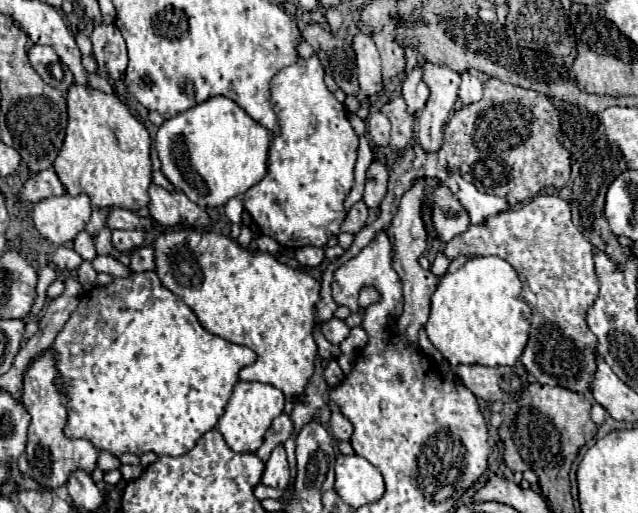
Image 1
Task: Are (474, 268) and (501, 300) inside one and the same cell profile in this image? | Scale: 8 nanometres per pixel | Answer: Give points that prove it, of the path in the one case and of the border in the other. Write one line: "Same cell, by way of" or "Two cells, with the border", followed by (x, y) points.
Same cell, by way of (496, 293)

